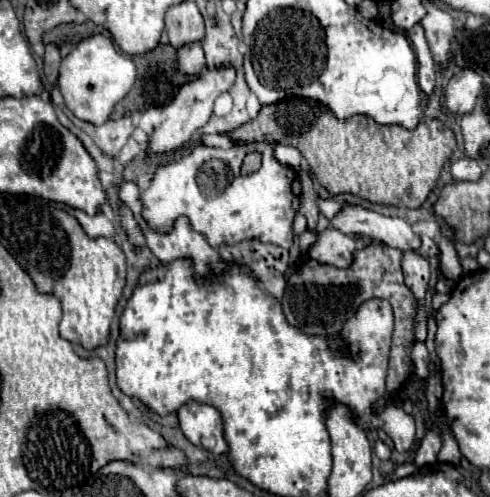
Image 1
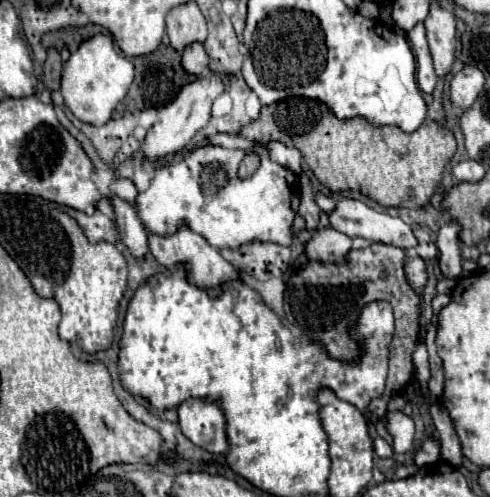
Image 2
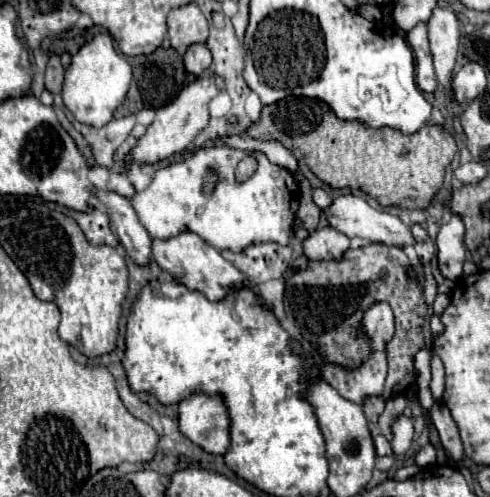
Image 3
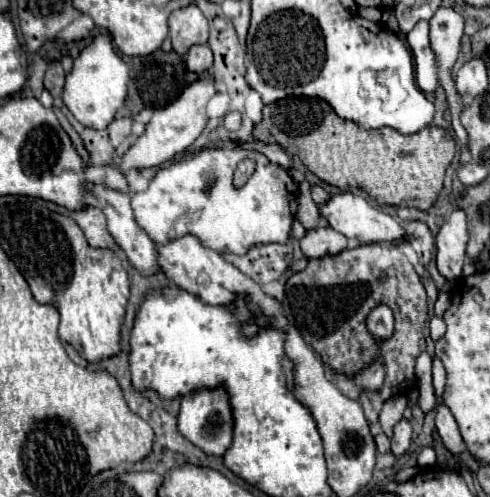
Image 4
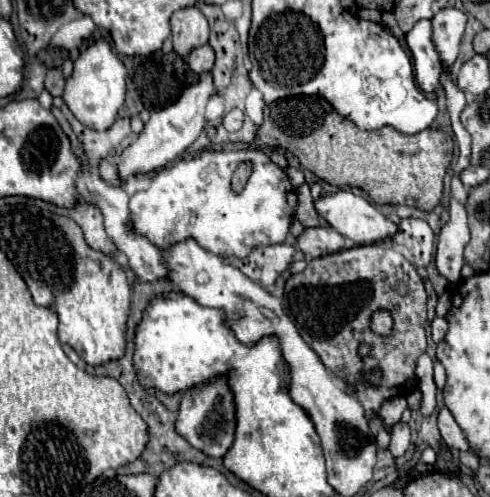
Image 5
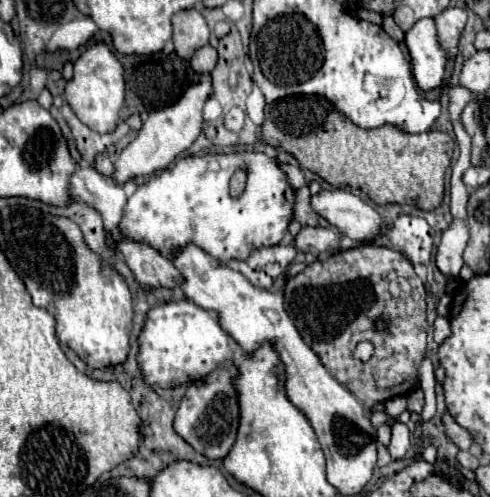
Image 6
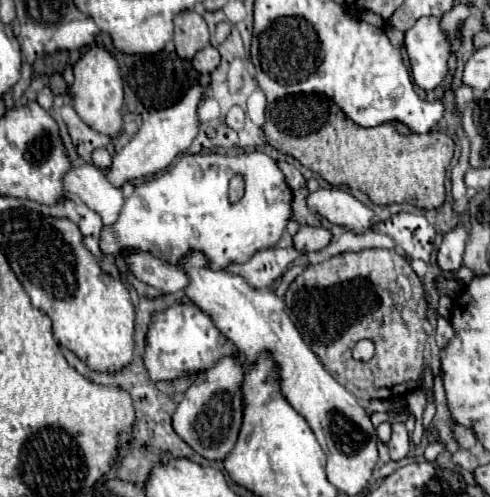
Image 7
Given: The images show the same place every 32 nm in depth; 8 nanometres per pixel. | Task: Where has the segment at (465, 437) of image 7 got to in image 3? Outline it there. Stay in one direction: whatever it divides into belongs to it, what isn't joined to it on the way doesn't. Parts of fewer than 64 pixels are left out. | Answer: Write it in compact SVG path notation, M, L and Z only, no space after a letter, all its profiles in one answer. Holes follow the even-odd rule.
M436 402L432 406L430 414L432 414L432 422L434 422L434 426L440 434L440 440L442 440L442 446L444 446L446 454L452 456L460 464L464 448L462 448L462 440L460 440L458 428L456 428L456 422L454 422L450 410L442 402Z

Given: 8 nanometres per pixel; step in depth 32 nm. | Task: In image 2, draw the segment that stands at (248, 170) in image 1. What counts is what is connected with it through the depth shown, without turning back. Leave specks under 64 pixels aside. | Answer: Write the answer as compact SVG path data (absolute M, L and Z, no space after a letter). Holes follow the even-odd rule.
M248 152L246 158L240 162L240 168L238 168L238 178L248 178L250 174L256 172L256 168L260 166L258 162L258 156L254 152Z

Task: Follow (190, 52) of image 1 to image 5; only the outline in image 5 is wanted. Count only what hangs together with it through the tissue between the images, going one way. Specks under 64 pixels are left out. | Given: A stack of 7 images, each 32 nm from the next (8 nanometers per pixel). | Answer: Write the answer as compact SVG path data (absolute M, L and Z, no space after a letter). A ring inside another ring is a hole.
M204 44L204 46L200 46L200 48L194 48L192 52L190 52L190 56L186 58L186 62L188 62L188 66L194 70L194 72L210 72L212 68L214 68L214 60L216 60L216 56L214 56L214 50L208 46L208 44Z

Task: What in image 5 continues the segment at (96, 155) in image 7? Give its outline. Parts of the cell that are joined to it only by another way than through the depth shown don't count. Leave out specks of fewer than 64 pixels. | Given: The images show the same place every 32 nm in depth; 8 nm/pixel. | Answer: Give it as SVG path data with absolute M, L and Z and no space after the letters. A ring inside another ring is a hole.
M100 160L98 170L100 170L100 176L102 176L104 180L108 180L110 184L124 186L124 182L118 178L118 172L116 172L116 166L112 164L112 160Z

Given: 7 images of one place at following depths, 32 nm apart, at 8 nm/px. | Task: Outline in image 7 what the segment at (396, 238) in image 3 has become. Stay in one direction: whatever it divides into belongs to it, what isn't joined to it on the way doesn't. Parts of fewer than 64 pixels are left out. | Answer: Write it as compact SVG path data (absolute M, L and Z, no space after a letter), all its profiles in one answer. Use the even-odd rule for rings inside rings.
M318 188L308 194L306 204L312 212L318 212L332 224L348 226L356 234L368 230L374 220L374 212L370 208L338 188Z

